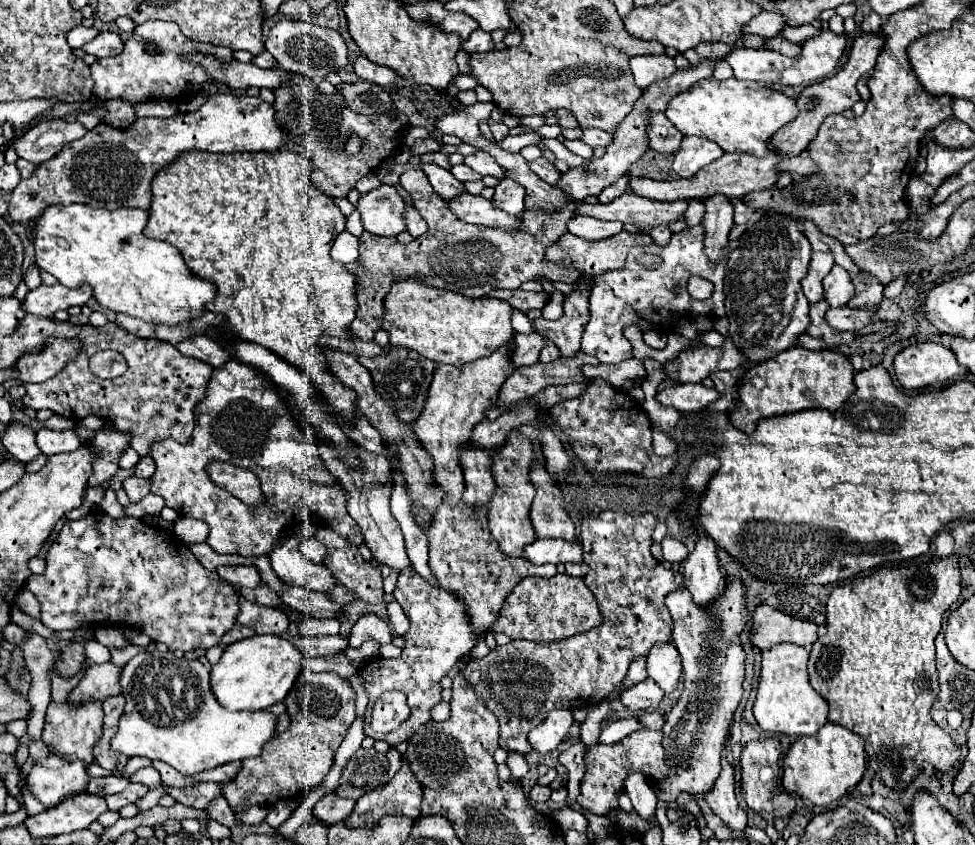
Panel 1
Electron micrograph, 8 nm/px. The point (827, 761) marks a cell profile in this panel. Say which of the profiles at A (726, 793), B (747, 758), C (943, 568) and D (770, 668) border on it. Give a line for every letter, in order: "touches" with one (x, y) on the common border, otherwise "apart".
A: apart
B: touches (787, 791)
C: touches (855, 733)
D: touches (811, 735)

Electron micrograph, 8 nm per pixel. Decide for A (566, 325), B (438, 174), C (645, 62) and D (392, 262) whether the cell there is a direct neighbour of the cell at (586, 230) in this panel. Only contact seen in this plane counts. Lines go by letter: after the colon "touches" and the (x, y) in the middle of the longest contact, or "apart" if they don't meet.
A: apart
B: apart
C: apart
D: touches (567, 221)

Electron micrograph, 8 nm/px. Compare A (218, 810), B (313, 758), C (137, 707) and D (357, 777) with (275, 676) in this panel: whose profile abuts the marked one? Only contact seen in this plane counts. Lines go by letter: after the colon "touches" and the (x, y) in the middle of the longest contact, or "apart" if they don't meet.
A: apart
B: touches (293, 683)
C: touches (221, 705)
D: apart

